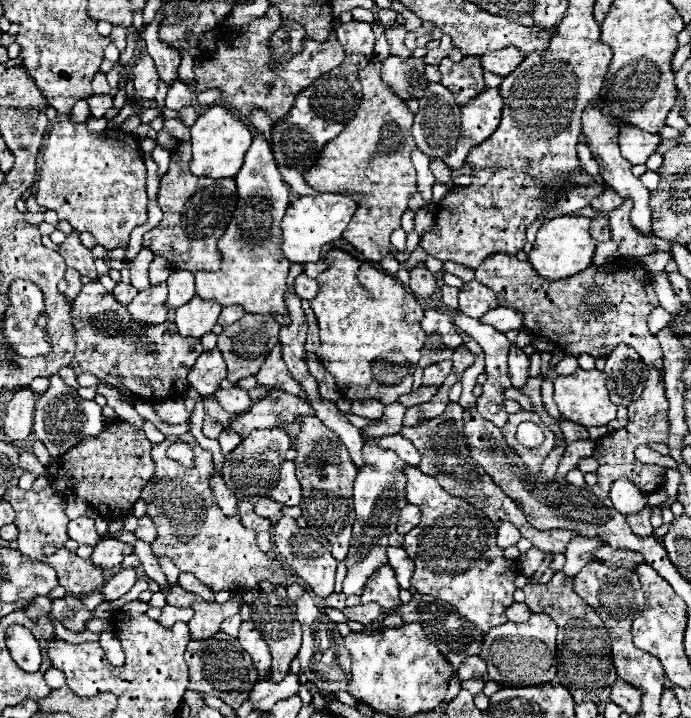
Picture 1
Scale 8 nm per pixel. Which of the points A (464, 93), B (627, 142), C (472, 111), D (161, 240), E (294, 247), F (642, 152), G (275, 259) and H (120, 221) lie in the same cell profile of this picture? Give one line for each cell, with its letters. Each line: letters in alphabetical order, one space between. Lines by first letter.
A
B F
C
D
E
G
H

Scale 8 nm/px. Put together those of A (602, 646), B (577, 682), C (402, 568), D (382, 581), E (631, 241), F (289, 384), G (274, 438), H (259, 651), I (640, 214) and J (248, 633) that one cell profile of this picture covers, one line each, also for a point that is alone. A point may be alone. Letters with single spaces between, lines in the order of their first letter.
A B
C
D
E
F
G
H J
I

